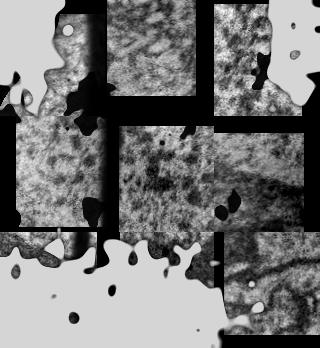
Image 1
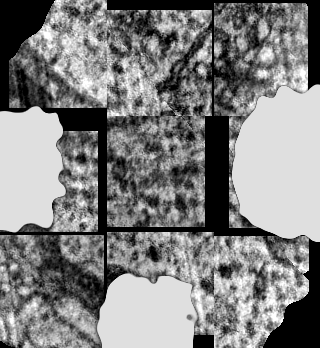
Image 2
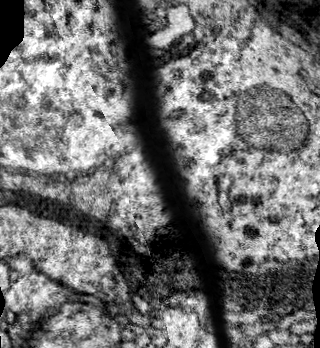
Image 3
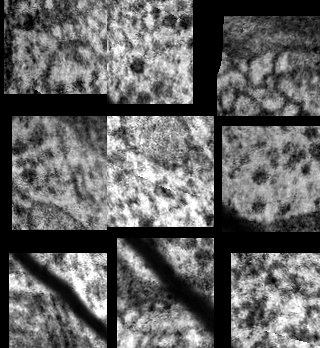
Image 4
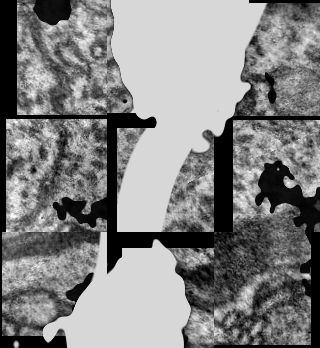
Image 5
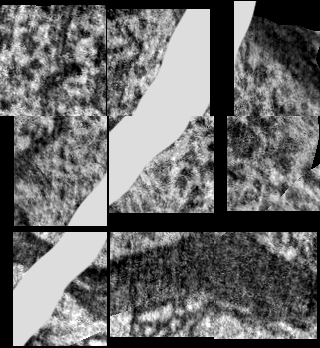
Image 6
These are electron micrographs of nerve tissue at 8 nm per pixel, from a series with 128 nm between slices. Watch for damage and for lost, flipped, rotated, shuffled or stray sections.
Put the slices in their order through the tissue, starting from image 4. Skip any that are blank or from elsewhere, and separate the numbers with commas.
4, 2, 1, 3, 5, 6

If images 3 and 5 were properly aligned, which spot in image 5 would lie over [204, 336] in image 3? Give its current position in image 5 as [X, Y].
[297, 329]

